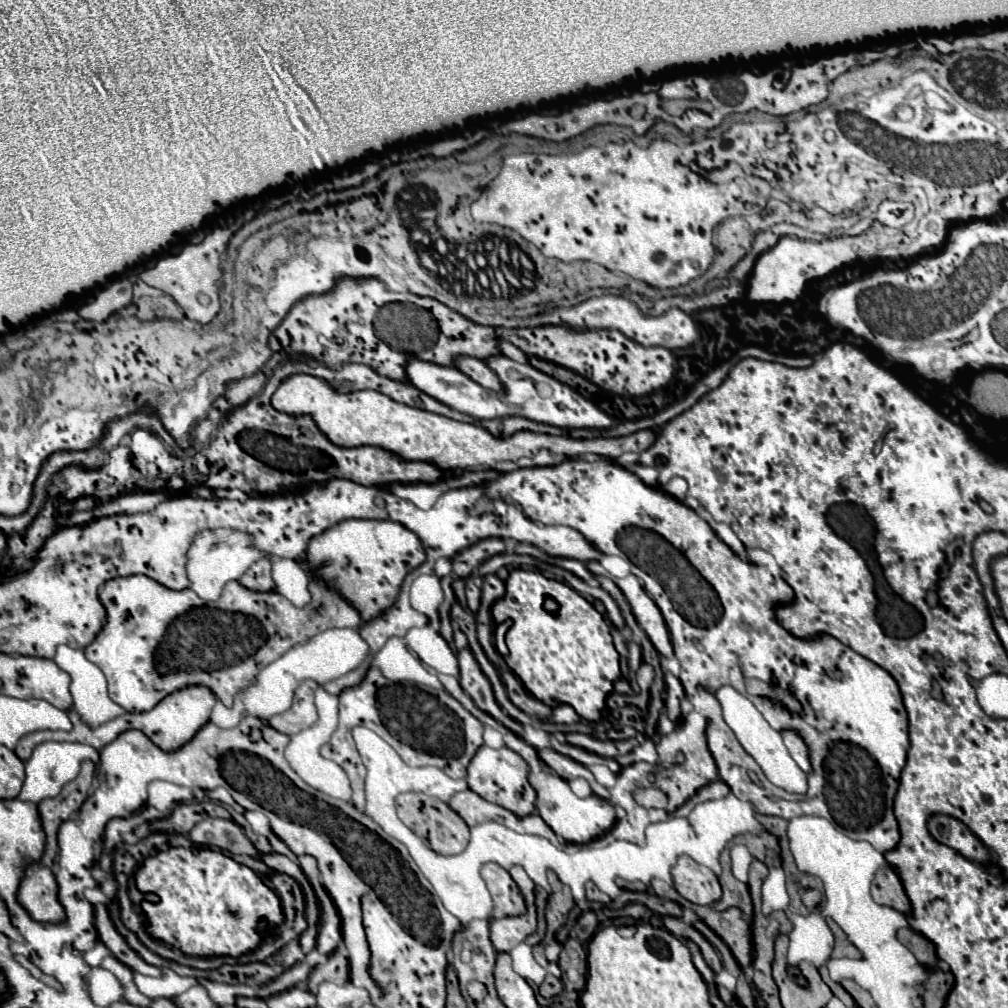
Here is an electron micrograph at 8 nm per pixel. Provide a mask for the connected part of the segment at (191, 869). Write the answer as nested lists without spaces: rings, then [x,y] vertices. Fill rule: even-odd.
[[[170,847],[168,851],[146,859],[136,873],[136,887],[144,895],[142,909],[146,917],[150,917],[150,933],[186,955],[240,957],[242,953],[256,949],[262,941],[262,933],[256,931],[260,917],[268,919],[270,929],[274,925],[280,925],[284,919],[278,895],[250,867],[240,865],[222,851],[208,847]]]

